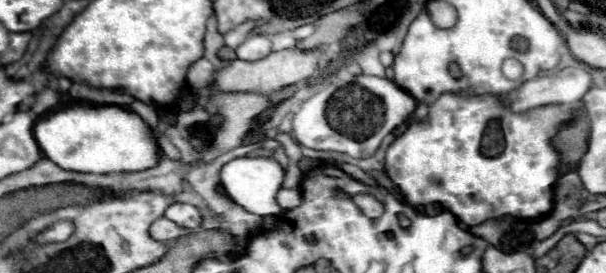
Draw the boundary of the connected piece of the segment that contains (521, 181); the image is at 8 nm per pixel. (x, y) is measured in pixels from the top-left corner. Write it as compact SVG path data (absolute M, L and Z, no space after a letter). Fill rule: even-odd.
M445 93L445 95L439 95L439 99L435 99L433 103L429 103L429 119L425 123L411 123L407 127L405 133L401 133L389 147L387 147L387 153L385 153L385 171L387 175L391 177L393 183L397 183L403 191L403 195L407 197L407 201L411 205L425 205L425 203L441 203L447 211L451 211L461 223L465 223L467 227L473 227L473 225L479 225L487 219L497 219L497 217L515 217L515 219L529 219L529 221L537 221L541 217L545 217L551 207L553 207L553 185L559 177L559 153L555 151L551 139L557 135L557 131L561 129L561 123L569 123L569 119L573 119L573 109L571 107L565 107L565 105L545 105L545 107L537 107L533 111L525 111L525 113L513 113L507 105L505 105L505 99L501 95L493 95L493 93ZM489 119L501 119L505 131L505 149L501 151L501 155L495 155L495 157L485 157L481 155L481 137L483 137L483 131L489 123Z

